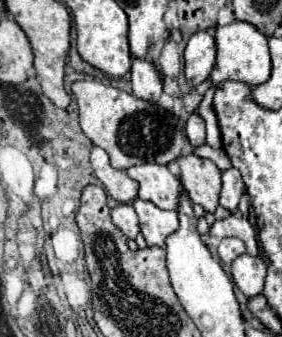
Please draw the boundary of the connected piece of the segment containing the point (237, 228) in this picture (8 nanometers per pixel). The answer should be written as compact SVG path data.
M231 214L225 220L217 220L211 230L209 236L215 238L227 238L227 236L235 236L241 238L247 246L247 254L249 256L257 256L259 254L259 246L257 246L257 230L249 224L247 218L243 218L241 214Z

